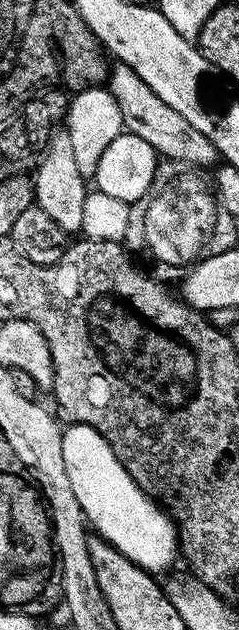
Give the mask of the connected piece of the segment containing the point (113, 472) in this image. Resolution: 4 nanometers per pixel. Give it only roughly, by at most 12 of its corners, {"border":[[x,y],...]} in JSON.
{"border":[[63,430],[85,518],[151,573],[178,557],[175,521],[98,431]]}

